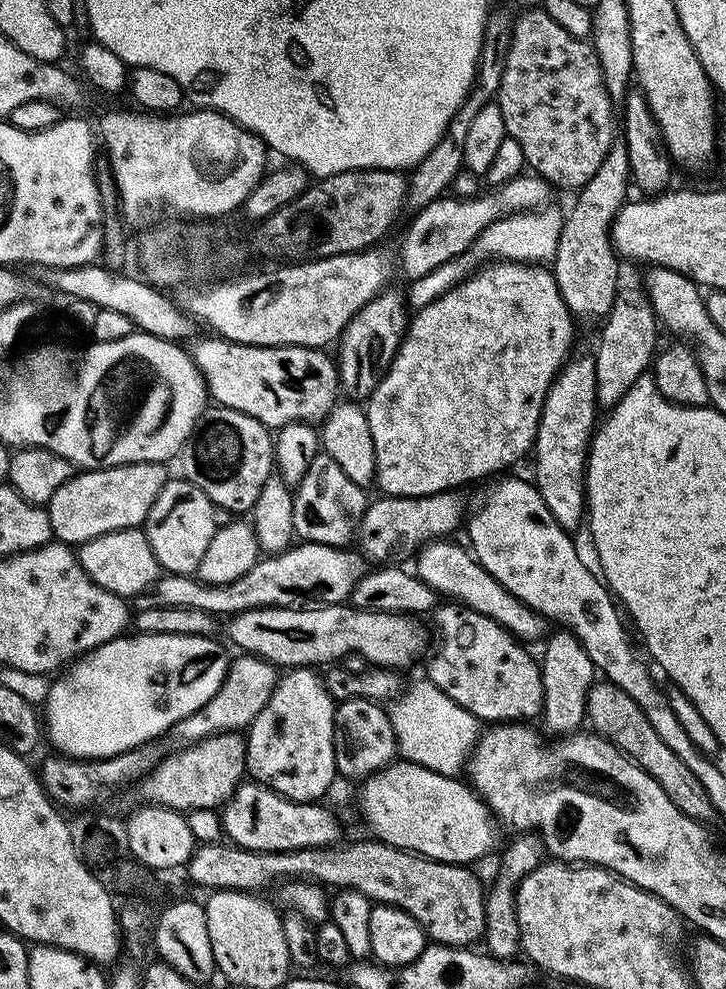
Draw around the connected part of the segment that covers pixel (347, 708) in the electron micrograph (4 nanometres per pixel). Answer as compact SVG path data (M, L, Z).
M354 697L336 706L336 771L341 777L363 778L397 759L396 735L387 711L377 701Z

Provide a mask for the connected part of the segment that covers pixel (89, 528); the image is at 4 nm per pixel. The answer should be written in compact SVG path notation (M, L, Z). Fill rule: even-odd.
M119 464L117 468L77 471L54 490L46 505L53 537L61 544L79 546L102 534L140 528L154 498L170 479L166 469L164 464Z

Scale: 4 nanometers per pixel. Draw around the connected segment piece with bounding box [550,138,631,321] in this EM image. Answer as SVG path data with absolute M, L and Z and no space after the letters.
M616 138L597 173L579 190L576 205L567 209L550 271L573 317L599 321L607 316L615 301L622 260L612 244L612 223L629 199L630 177L627 146L623 139Z

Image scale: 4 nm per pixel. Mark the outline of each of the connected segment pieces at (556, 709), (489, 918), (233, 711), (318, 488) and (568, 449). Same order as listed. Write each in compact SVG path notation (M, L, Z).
M567 628L557 629L547 637L544 656L541 655L540 665L543 674L544 709L542 721L552 732L551 735L561 736L577 731L585 721L588 707L588 692L592 687L596 669L586 654L586 650Z
M523 832L514 836L514 840L503 852L494 882L487 887L484 907L484 943L489 955L501 960L509 960L517 957L521 951L520 938L521 927L518 926L517 916L517 890L522 881L533 870L543 864L547 848L539 832Z
M240 654L237 657L232 665L227 665L224 681L218 686L214 698L210 698L206 706L194 710L194 714L176 723L174 735L180 742L195 742L205 740L207 736L217 736L220 732L240 732L247 729L254 718L258 718L262 706L270 702L270 694L274 694L278 679L276 665L260 656Z
M326 455L316 456L310 462L310 470L302 478L302 482L295 485L292 501L294 502L294 530L301 541L310 544L325 544L331 548L343 548L349 542L348 539L355 537L358 532L358 525L366 514L370 503L369 493L365 489L358 487L346 474L342 474L342 466L334 462L334 458Z
M573 355L548 387L540 425L536 431L534 483L546 510L554 514L554 522L570 534L576 534L586 520L584 477L588 466L588 450L598 427L596 403L595 355Z

